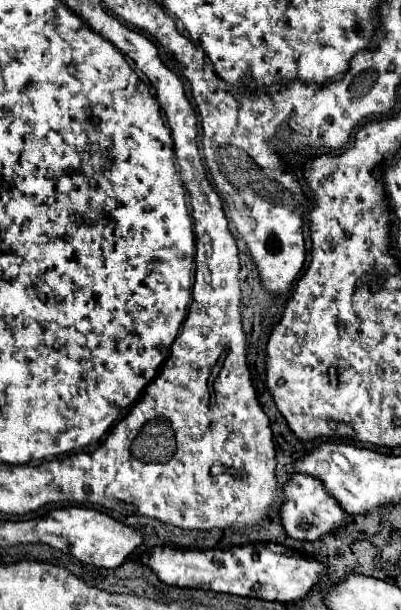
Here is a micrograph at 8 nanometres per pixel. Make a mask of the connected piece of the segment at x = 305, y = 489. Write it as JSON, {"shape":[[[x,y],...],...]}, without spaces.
{"shape":[[[296,472],[286,482],[284,502],[280,506],[280,522],[288,536],[292,536],[294,540],[318,540],[330,530],[336,530],[338,526],[346,524],[346,516],[348,514],[342,510],[342,506],[330,494],[326,494],[322,482],[318,482],[316,478]]]}

